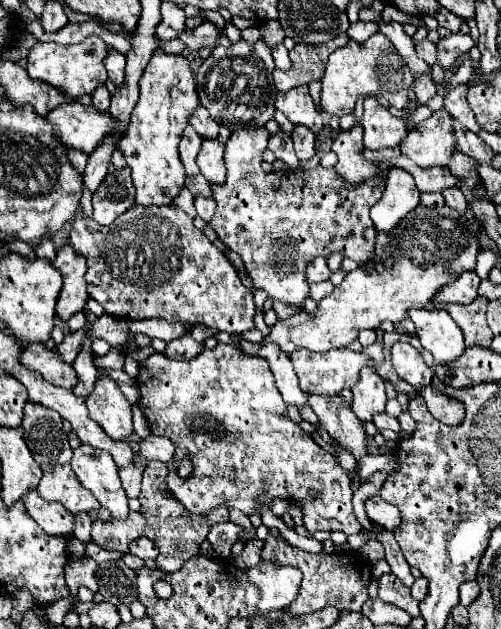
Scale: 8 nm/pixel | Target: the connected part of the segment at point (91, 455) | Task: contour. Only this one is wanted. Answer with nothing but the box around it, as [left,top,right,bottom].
[72,446,128,520]

